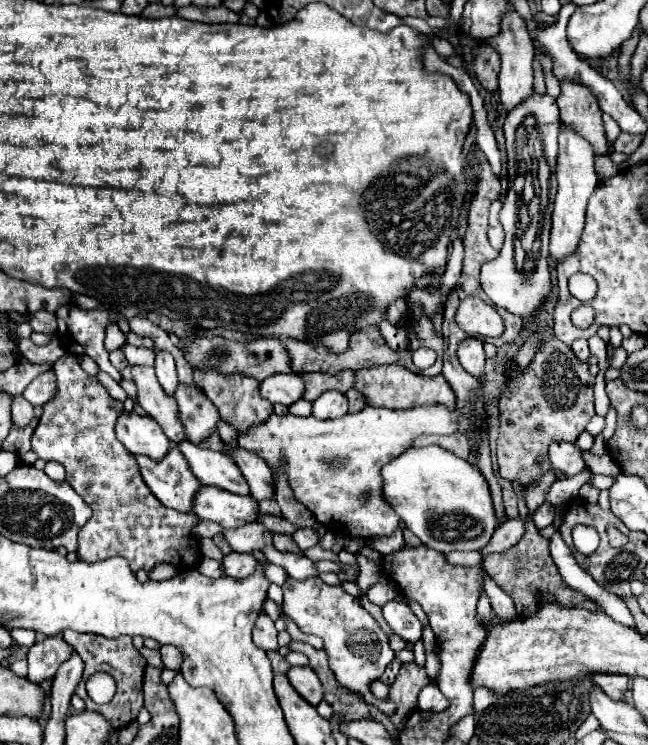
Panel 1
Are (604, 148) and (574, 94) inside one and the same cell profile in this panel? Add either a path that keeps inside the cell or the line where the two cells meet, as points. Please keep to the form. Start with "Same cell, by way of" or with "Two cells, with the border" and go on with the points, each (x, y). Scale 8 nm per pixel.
Same cell, by way of (588, 120)

